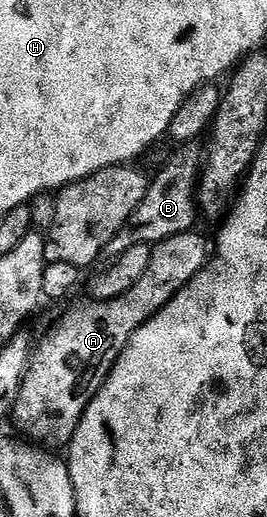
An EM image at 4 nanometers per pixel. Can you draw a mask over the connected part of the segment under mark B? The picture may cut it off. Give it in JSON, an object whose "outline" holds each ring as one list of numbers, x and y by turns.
{"outline":[[184,144,171,156,157,177,150,180,147,195,135,207,135,215,127,225,119,231,119,235,112,243,111,249,114,254,122,253,132,245,154,246,160,241,166,241,171,235,190,232,199,218,199,210,196,203,196,189,203,167,203,155,199,153,197,145]]}

